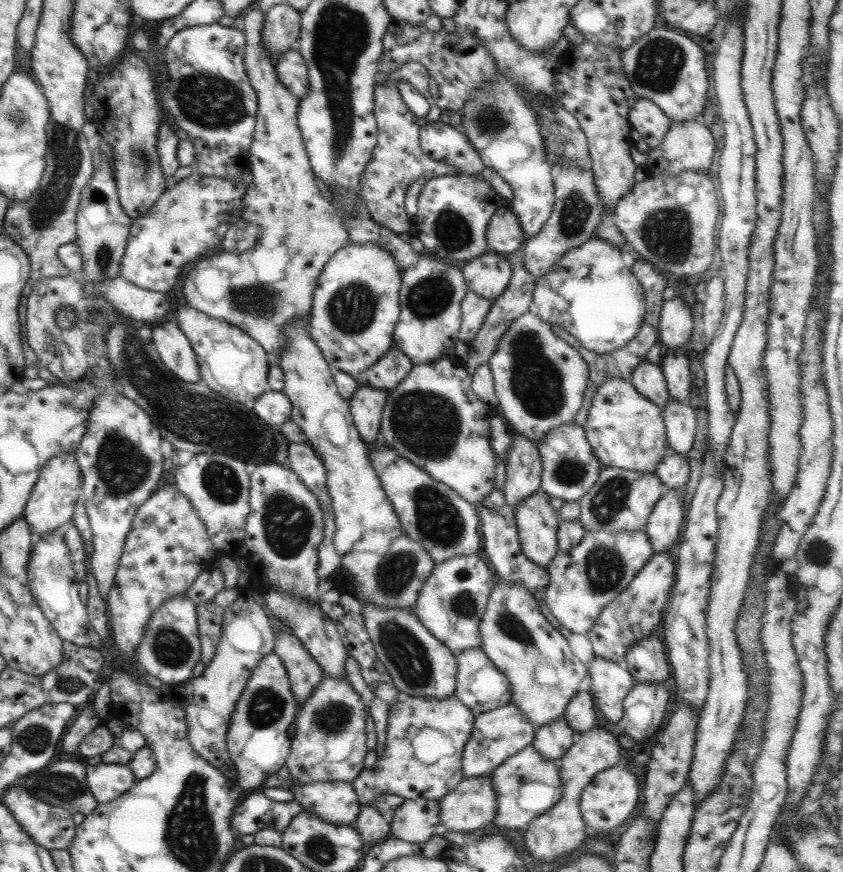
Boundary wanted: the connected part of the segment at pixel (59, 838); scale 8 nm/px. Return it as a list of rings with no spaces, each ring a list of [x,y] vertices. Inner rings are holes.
[[[24,784],[12,786],[2,797],[2,802],[8,810],[11,810],[16,822],[36,844],[50,850],[68,850],[74,837],[76,836],[77,826],[73,822],[73,814],[68,809],[55,805],[45,804],[33,798]]]

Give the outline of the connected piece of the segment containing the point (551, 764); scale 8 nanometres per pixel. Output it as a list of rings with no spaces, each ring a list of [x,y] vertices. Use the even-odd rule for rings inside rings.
[[[531,744],[504,759],[490,772],[489,777],[497,795],[498,810],[502,804],[506,804],[510,810],[516,810],[516,806],[522,808],[518,804],[520,786],[528,782],[556,784],[556,803],[560,802],[564,791],[558,761],[543,758]]]

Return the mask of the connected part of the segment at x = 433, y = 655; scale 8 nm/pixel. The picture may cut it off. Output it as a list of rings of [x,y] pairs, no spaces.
[[[361,602],[366,630],[380,662],[386,667],[398,690],[409,696],[448,698],[455,694],[457,660],[411,609],[384,608]]]

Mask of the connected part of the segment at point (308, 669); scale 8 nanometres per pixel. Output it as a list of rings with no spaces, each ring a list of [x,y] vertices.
[[[277,629],[275,633],[275,645],[273,652],[281,658],[281,661],[284,663],[284,666],[288,671],[290,688],[298,702],[297,707],[300,709],[300,704],[306,702],[306,699],[312,696],[313,690],[315,690],[320,682],[323,681],[323,670],[312,658],[312,655],[306,650],[306,648],[304,648],[301,640],[292,633],[286,633],[286,631],[280,631]]]

